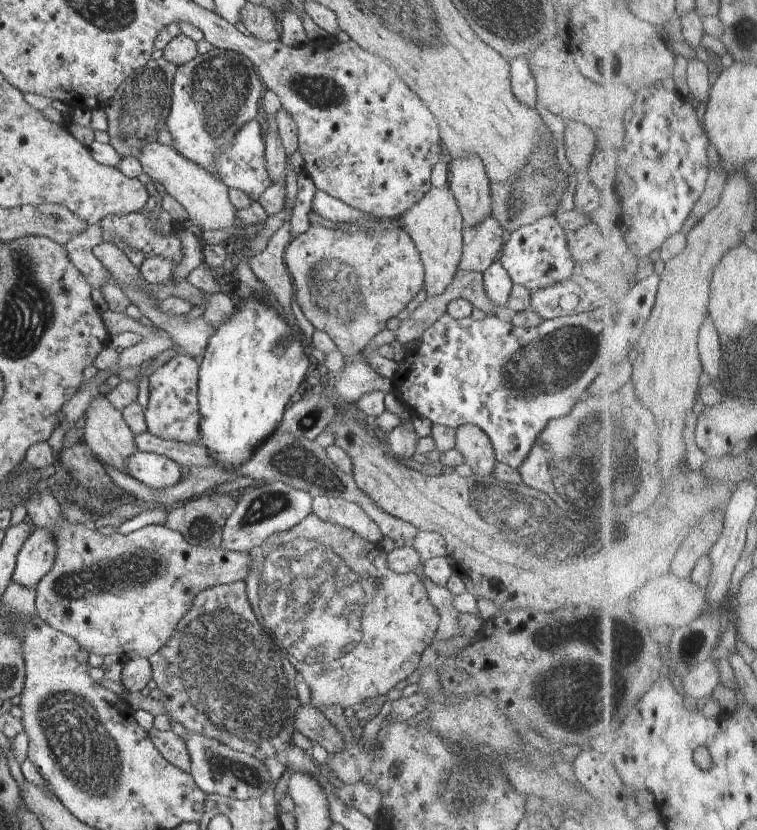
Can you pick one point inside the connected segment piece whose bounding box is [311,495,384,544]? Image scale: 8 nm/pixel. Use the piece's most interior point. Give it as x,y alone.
336,510

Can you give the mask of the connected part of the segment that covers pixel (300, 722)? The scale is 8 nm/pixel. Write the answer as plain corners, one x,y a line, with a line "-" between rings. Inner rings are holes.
314,704
298,705
296,709
295,730
301,732
312,742
318,742
332,756
343,751
343,734
332,723
332,717
320,711

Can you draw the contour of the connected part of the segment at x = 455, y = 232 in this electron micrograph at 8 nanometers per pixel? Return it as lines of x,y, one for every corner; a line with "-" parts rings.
448,185
442,188
432,186
416,204
413,204
402,215
404,215
405,222
402,227
408,228
408,234
414,241
425,270
423,289
426,290
428,297
440,296
453,281
463,256
463,216
461,215
457,200

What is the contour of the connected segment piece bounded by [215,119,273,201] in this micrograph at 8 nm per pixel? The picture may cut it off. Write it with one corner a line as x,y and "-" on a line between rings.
256,119
248,121
238,132
227,150
222,150
215,157
217,160
218,178
228,187
245,192
252,201
258,201
260,195
273,182
267,172
265,157
265,140
262,139
262,128

